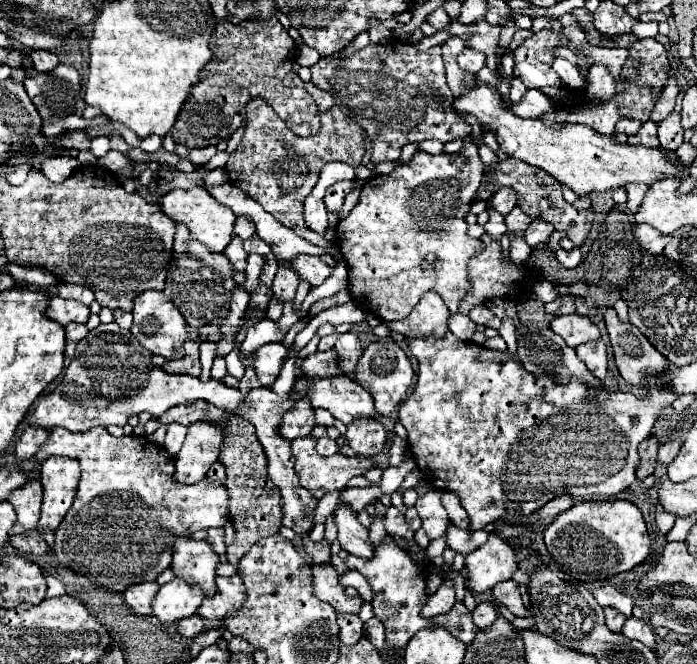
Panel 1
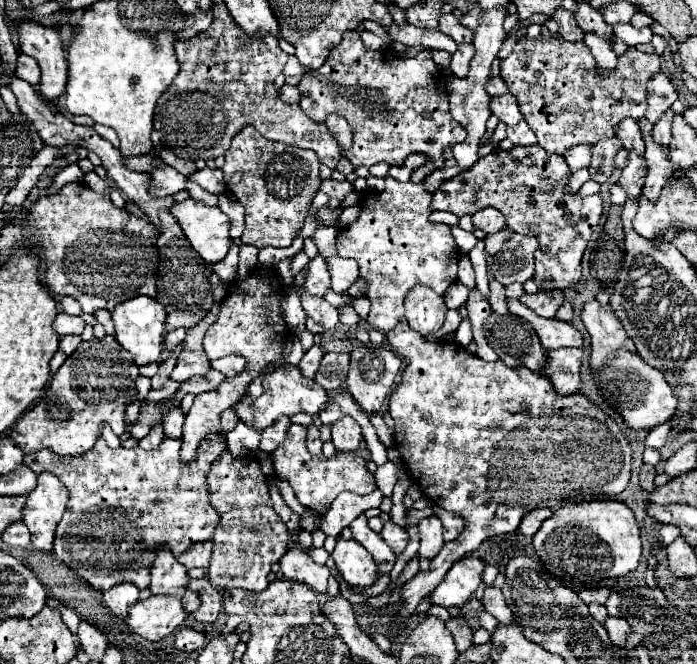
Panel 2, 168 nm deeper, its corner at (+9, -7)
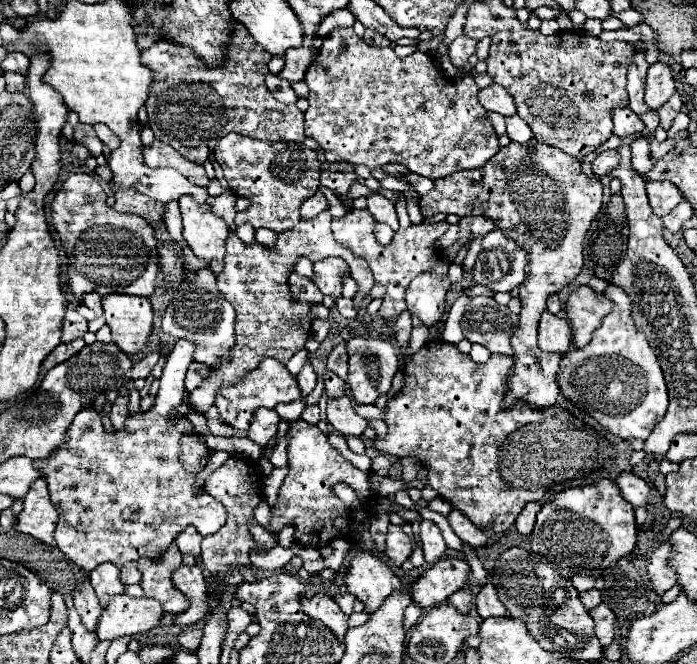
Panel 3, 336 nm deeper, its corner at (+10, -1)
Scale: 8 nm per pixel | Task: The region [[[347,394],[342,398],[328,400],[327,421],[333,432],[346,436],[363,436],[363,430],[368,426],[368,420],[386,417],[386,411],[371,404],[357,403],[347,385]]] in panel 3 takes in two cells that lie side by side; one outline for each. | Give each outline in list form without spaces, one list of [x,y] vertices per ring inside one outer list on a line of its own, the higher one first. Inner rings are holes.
[[[349,384],[347,385],[347,394],[348,398],[350,398],[353,409],[356,411],[359,416],[362,416],[362,418],[365,418],[366,420],[371,420],[371,419],[381,419],[384,420],[386,417],[386,411],[384,409],[381,409],[377,406],[371,405],[371,404],[360,404],[357,403],[356,400],[353,398],[353,394],[351,393],[351,387]]]
[[[348,396],[328,400],[326,411],[327,421],[333,432],[341,434],[343,438],[363,436],[368,420],[356,413]]]

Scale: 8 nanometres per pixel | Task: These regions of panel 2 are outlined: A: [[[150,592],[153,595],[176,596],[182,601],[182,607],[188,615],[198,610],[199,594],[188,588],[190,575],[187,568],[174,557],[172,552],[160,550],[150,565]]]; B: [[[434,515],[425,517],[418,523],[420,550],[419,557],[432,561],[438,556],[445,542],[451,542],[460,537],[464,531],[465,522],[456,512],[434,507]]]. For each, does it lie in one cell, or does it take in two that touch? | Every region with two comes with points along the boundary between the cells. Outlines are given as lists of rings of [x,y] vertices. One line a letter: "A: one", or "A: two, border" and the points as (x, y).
A: one
B: two, border (434, 513), (442, 524), (442, 538), (445, 541)

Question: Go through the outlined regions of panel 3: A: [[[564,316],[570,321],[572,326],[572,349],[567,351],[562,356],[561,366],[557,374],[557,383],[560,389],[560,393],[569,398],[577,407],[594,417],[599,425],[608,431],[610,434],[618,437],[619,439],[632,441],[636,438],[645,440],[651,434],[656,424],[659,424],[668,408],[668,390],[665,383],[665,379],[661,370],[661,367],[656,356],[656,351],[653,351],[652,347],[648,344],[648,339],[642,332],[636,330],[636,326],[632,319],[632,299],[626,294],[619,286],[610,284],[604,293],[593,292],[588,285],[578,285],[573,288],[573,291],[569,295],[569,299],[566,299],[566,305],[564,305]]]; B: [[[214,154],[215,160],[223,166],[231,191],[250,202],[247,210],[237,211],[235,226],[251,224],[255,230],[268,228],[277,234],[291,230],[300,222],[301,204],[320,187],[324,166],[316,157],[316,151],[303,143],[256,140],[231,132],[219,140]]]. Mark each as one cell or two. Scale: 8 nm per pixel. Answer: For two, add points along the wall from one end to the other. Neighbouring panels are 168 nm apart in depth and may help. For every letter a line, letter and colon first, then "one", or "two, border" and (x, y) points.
A: two, border (604, 292), (604, 295), (612, 302), (612, 309), (601, 320), (585, 345), (572, 347)
B: one

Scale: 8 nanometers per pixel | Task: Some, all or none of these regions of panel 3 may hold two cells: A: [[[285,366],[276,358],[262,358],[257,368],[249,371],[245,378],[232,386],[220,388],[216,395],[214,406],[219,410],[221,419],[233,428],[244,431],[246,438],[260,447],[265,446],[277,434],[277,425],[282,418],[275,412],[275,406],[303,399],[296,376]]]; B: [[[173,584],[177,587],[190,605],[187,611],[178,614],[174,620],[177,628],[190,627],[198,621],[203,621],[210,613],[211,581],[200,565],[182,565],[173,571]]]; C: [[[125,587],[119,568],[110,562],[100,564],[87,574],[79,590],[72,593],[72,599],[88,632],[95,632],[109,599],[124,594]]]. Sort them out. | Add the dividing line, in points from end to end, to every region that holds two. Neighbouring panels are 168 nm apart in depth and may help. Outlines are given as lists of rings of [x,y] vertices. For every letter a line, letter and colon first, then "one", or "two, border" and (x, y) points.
A: two, border (274, 409), (258, 408), (252, 414), (248, 430), (245, 434)
B: one
C: two, border (86, 578), (89, 580), (98, 601), (103, 607)

